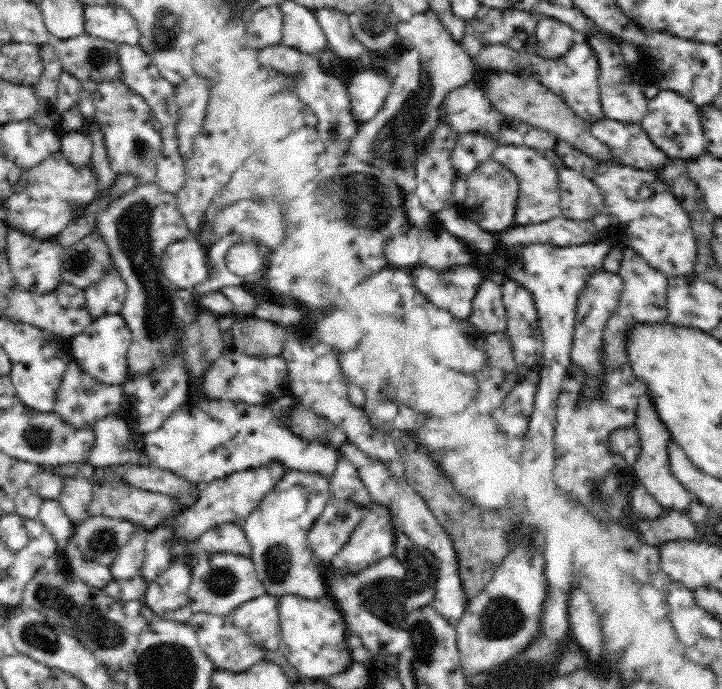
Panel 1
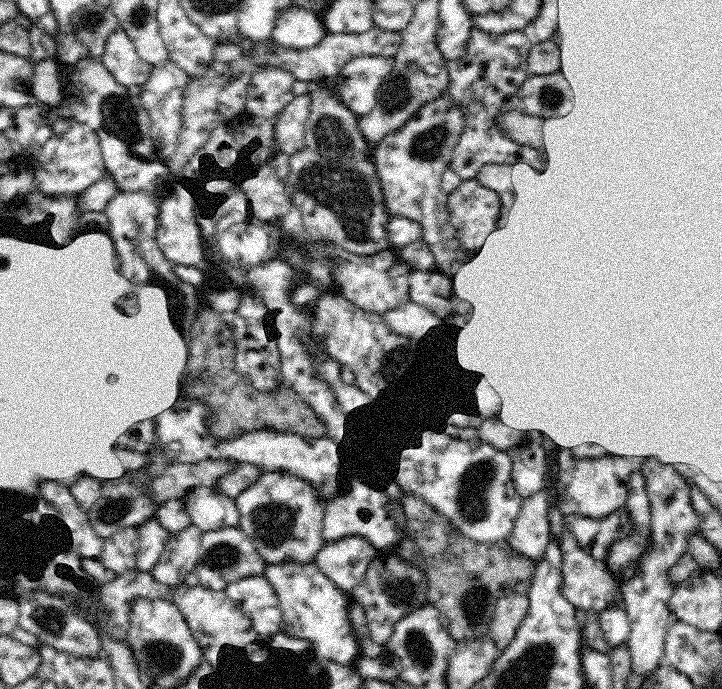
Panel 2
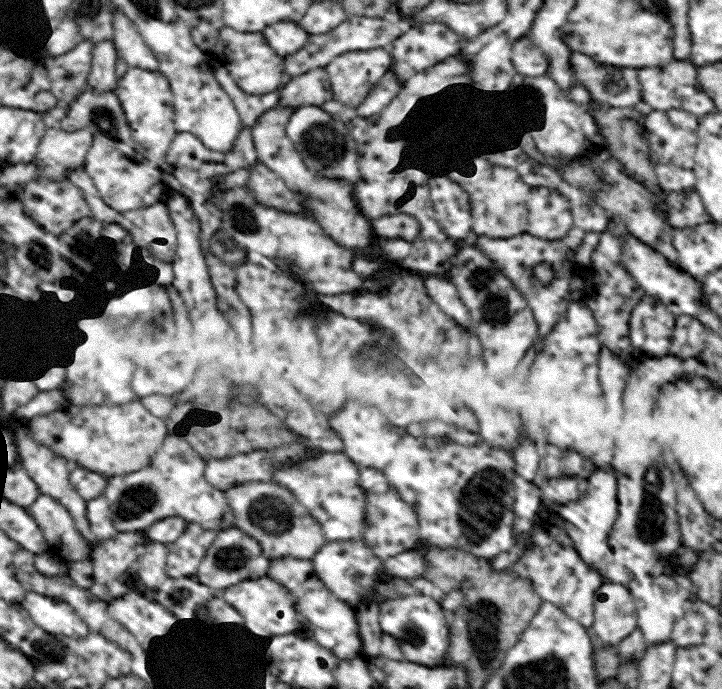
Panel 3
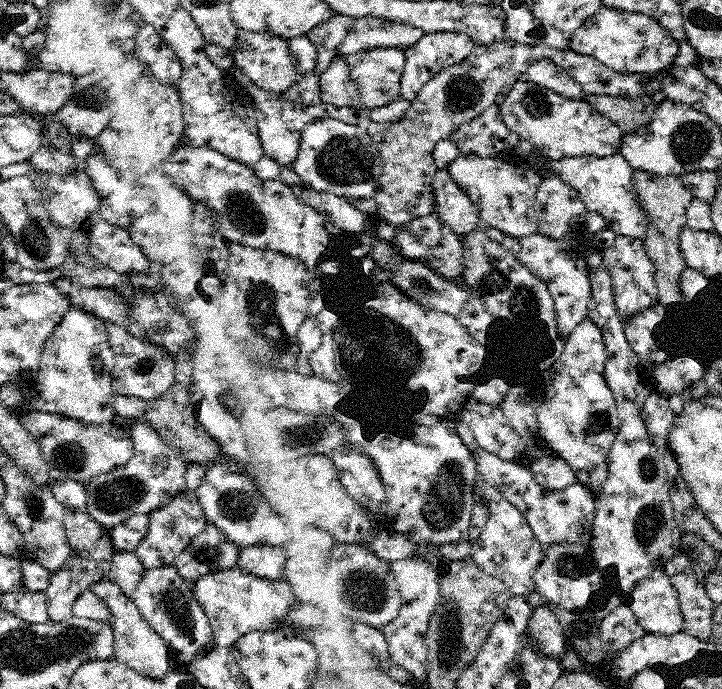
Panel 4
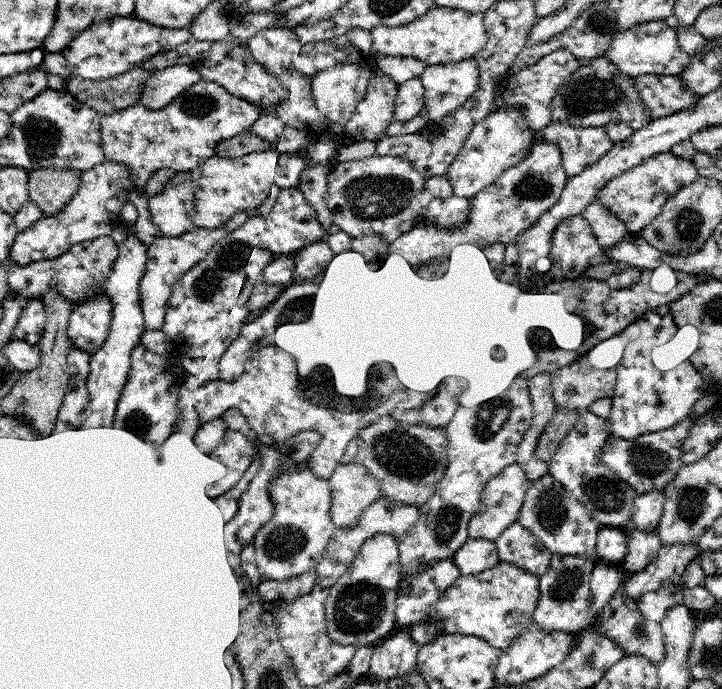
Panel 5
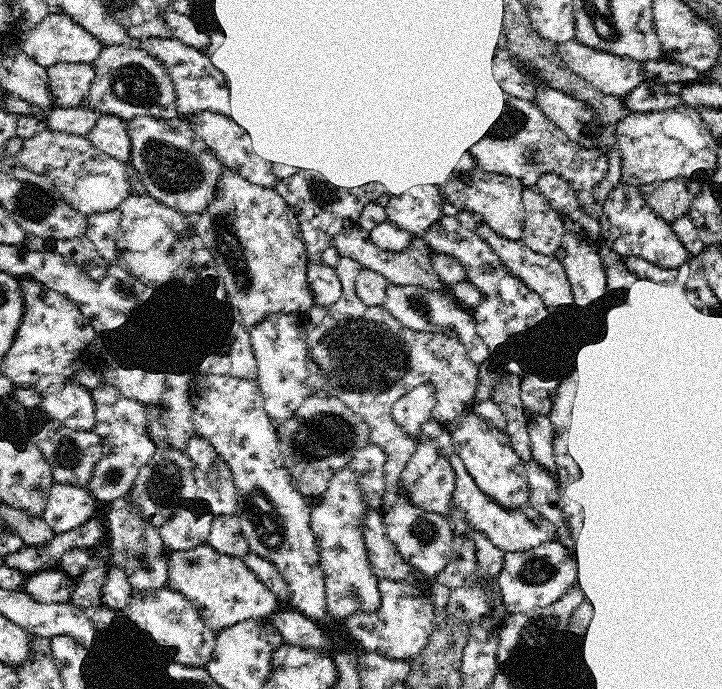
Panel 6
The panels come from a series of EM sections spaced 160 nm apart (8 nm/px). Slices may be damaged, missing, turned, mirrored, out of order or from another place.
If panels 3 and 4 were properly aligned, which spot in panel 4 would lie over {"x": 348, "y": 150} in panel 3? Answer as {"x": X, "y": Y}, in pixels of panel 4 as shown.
{"x": 367, "y": 151}

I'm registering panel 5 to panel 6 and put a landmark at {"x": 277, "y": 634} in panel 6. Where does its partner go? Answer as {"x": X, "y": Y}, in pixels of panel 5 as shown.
{"x": 441, "y": 648}

